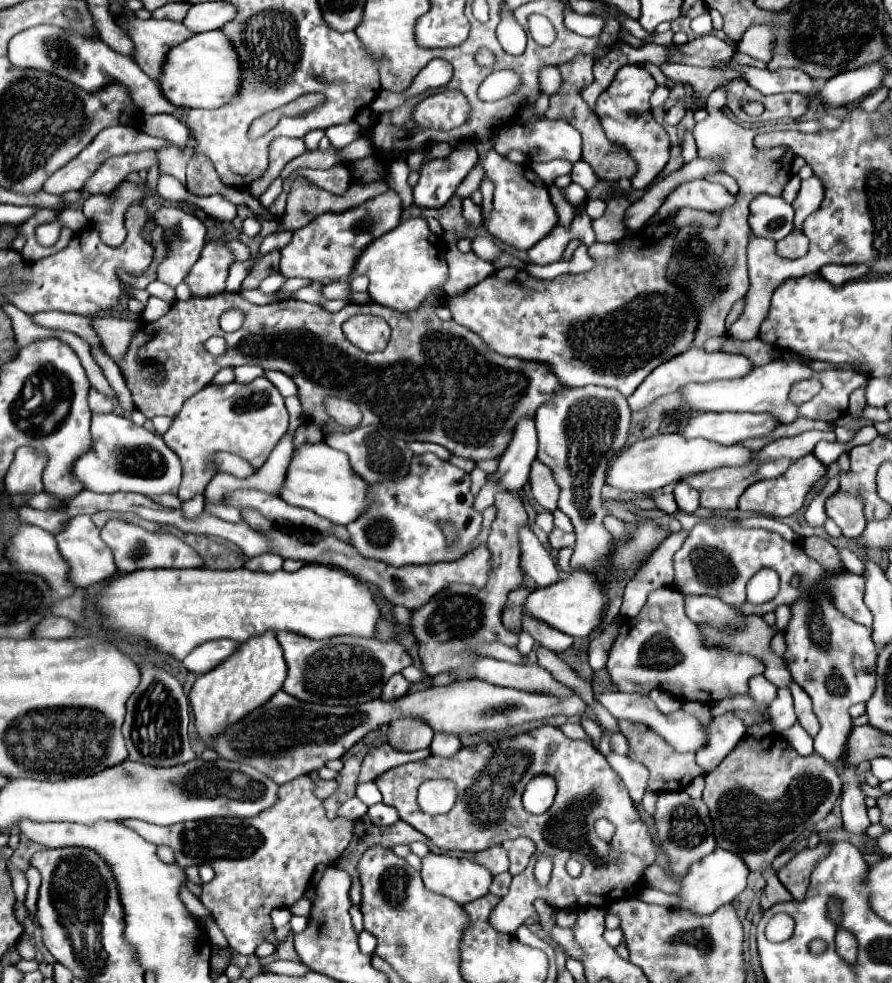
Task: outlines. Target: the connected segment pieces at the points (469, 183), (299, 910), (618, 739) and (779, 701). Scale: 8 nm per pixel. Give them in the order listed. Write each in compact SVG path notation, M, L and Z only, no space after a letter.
M478 162L478 164L470 170L468 178L458 186L456 196L460 196L460 198L468 198L474 190L478 190L478 188L480 188L482 178L484 178L484 168L482 168L482 162Z
M303 897L292 906L290 906L289 910L293 915L308 917L310 915L311 902L306 897Z
M620 732L610 734L610 746L612 746L612 750L616 754L626 754L628 752L628 742L626 742L626 738Z
M778 688L778 694L774 698L774 702L768 708L770 712L770 722L774 724L774 730L788 730L790 726L794 726L796 722L796 714L792 708L792 694L788 688Z

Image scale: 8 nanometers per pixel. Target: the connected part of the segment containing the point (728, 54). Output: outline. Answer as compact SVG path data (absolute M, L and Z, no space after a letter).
M704 34L700 38L694 38L682 46L668 44L670 48L670 64L690 64L690 66L712 66L718 60L728 60L734 56L736 48L732 48L728 42L720 40L714 34Z

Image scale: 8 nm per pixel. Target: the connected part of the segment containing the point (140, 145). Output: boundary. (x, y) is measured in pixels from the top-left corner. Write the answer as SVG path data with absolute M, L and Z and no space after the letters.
M112 126L112 128L106 128L102 130L94 140L92 144L80 152L78 158L74 158L72 162L68 162L64 168L60 168L58 172L54 172L46 184L44 184L44 190L50 192L50 194L64 194L64 192L70 192L70 190L82 190L82 186L86 184L86 180L112 156L124 156L124 154L138 154L138 152L144 152L144 150L162 150L164 146L170 146L170 142L164 142L162 138L154 138L154 136L148 136L144 134L142 130L134 128L134 126Z

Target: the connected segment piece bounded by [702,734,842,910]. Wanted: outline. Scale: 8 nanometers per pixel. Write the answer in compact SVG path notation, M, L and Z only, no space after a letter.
M770 734L762 740L742 738L734 750L720 762L720 766L706 776L704 804L716 828L716 844L722 850L738 854L750 870L762 870L766 888L762 908L792 900L790 892L780 886L772 870L772 860L784 852L792 840L808 828L814 828L830 814L840 796L842 782L824 758L818 754L800 756L780 736Z

